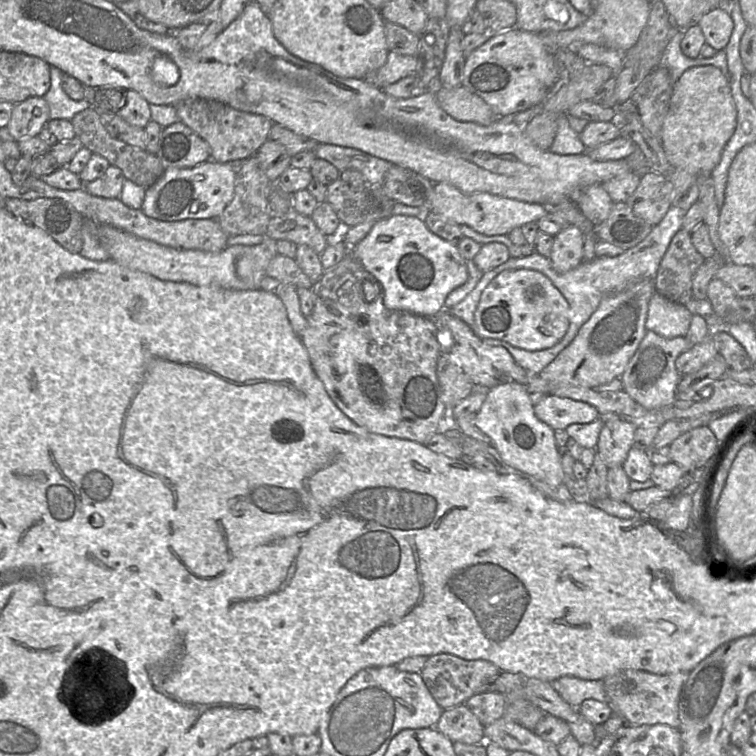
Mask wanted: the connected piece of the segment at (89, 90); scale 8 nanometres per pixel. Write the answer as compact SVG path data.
M50 67L50 88L43 96L49 106L49 120L71 121L77 113L92 107L95 102L96 89L86 85L83 85L85 99L71 99L62 88L63 73L59 68Z

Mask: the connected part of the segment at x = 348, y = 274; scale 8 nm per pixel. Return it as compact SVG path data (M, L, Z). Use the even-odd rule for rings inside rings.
M351 249L341 262L333 268L324 271L311 290L314 294L314 307L312 313L306 317L307 326L300 338L307 350L314 372L322 381L332 401L355 424L366 428L372 433L408 439L426 445L434 434L440 433L441 420L447 410L447 405L442 399L442 390L437 377L438 359L445 352L438 342L440 330L438 324L430 317L387 308L384 304L384 288L382 284L354 257Z

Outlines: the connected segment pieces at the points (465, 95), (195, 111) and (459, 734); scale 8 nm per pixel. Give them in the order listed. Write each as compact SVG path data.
M463 85L454 88L442 87L437 92L437 101L446 113L458 121L487 126L498 118L480 96Z
M192 98L175 106L183 124L199 135L211 148L211 160L219 163L241 163L254 155L260 146L269 139L272 121L262 115L236 110L224 103Z
M465 704L443 709L436 729L453 743L472 745L485 742L484 726Z

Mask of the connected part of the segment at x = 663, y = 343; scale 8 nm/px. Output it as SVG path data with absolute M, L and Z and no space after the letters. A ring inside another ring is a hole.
M647 330L620 377L623 390L647 409L657 409L672 404L675 400L677 385L682 379L682 375L675 367L675 361L690 347L685 337L668 339Z

